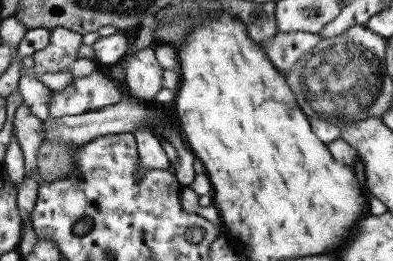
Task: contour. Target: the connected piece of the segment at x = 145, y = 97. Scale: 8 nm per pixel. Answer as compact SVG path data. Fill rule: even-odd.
M155 45L139 49L135 53L130 53L127 58L127 90L129 93L135 94L137 99L146 104L153 103L157 92L163 87L164 68L161 67L159 60L156 58Z

